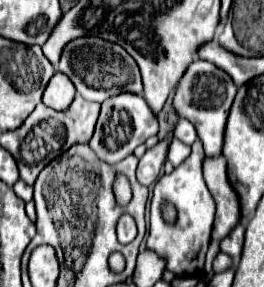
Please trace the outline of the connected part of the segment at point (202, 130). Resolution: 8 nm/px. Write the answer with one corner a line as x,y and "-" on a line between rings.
203,59
193,61
193,65
189,65
181,83
177,85
173,105
181,117
189,119
197,127
197,135
203,141
207,157
217,157
223,151
225,125
229,119
229,111
231,111
235,95
237,95
237,87
233,79
229,79
229,75
223,69

